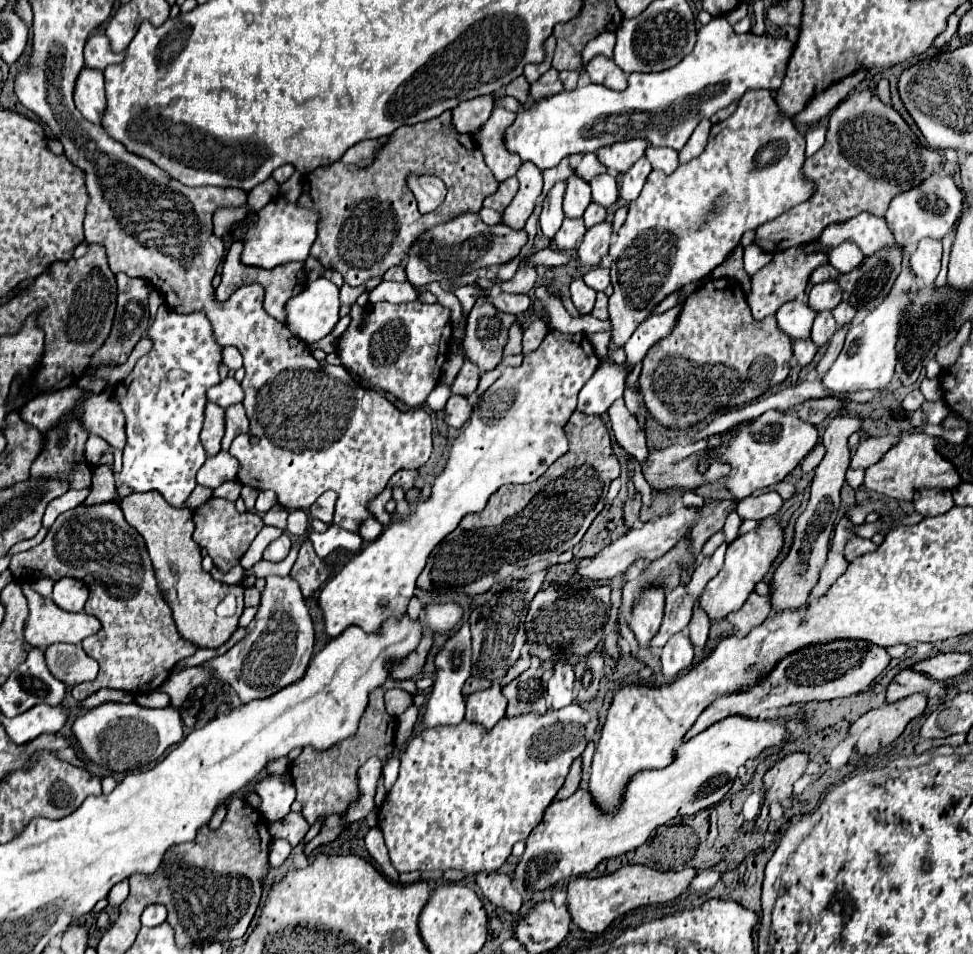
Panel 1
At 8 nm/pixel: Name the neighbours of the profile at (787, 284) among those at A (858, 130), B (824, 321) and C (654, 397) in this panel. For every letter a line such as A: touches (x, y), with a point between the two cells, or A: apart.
A: touches (784, 250)
B: apart
C: touches (752, 315)

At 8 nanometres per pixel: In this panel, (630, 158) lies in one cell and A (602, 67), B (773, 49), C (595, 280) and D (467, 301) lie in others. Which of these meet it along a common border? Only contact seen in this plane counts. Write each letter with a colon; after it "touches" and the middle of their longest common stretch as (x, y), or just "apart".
A: apart
B: touches (624, 140)
C: apart
D: apart

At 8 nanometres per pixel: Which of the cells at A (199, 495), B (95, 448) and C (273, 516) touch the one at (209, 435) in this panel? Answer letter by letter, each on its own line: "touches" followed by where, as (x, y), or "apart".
A: apart
B: apart
C: apart

